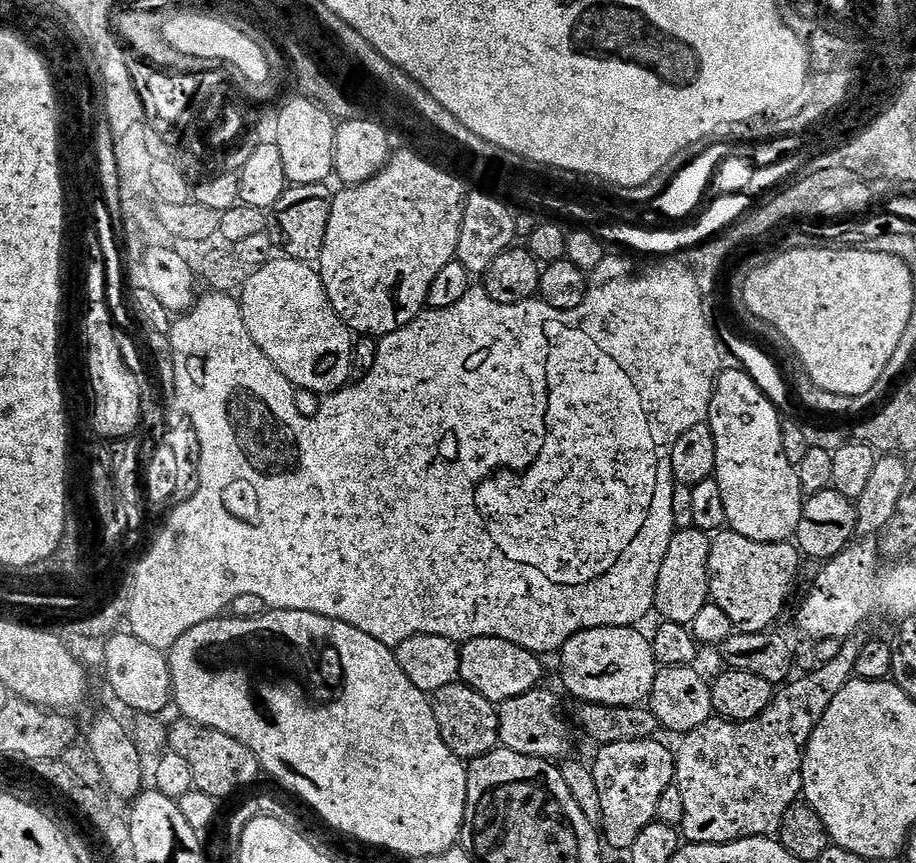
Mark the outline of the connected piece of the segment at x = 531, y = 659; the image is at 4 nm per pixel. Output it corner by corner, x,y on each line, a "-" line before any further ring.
483,636
466,640
459,645
459,650
459,679
497,706
510,698
518,698
533,691
539,685
536,683
544,676
541,657
537,653
522,646
514,646
514,642
506,642
502,638

